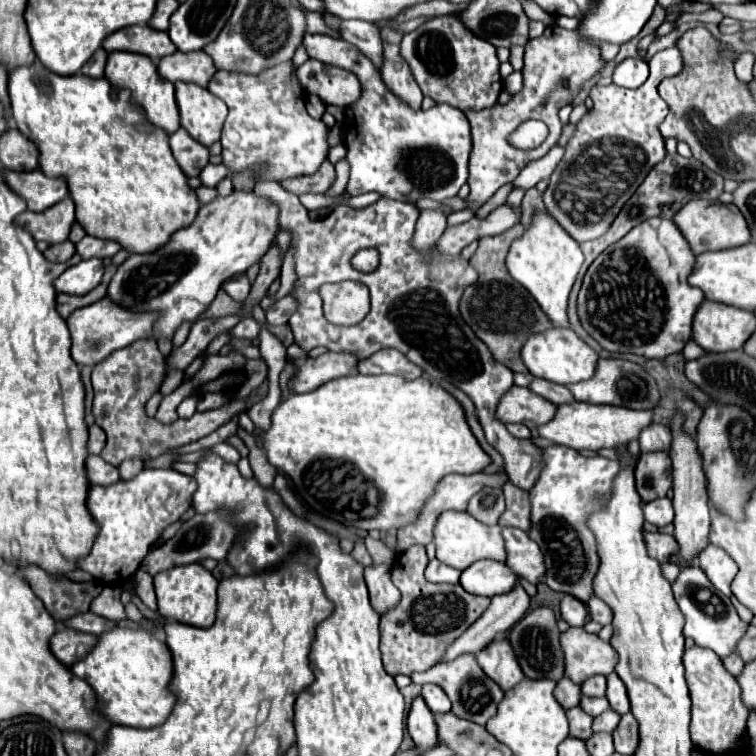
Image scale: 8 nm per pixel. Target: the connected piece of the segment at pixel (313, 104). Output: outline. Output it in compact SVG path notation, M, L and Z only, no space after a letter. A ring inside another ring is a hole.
M308 96L306 98L306 106L308 106L308 114L312 116L312 118L322 118L322 114L324 114L324 108L326 108L326 104L318 98L318 96Z

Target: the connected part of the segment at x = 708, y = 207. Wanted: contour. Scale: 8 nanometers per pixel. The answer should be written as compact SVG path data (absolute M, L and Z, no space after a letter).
M694 200L694 202L688 202L680 214L674 214L672 220L676 222L678 230L682 230L682 236L686 238L686 242L690 242L690 248L694 250L694 254L734 248L750 242L750 230L746 226L746 220L742 218L740 210L734 204L722 204L722 202L708 204L706 200Z

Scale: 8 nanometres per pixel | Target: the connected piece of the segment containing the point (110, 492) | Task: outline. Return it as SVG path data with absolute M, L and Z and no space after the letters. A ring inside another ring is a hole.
M144 468L130 482L120 480L112 486L92 486L88 506L100 526L100 534L92 552L82 558L78 566L106 584L128 580L138 570L152 544L162 536L164 528L180 520L180 516L190 508L194 490L196 482L192 476L184 476L176 470L152 468Z

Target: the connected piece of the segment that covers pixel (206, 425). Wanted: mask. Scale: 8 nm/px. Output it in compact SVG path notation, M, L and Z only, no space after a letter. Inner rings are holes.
M136 340L126 348L120 348L118 352L110 354L106 360L98 362L92 370L92 386L94 386L94 406L92 414L96 418L96 424L106 432L108 442L102 450L102 458L112 464L120 466L128 458L140 458L142 462L154 460L160 454L180 448L184 444L196 442L216 428L220 428L224 422L234 418L246 408L246 400L240 402L228 402L218 410L208 412L196 412L188 420L176 420L172 424L160 424L156 418L146 416L146 402L158 388L162 386L162 370L166 370L166 358L160 354L158 344L148 340Z

